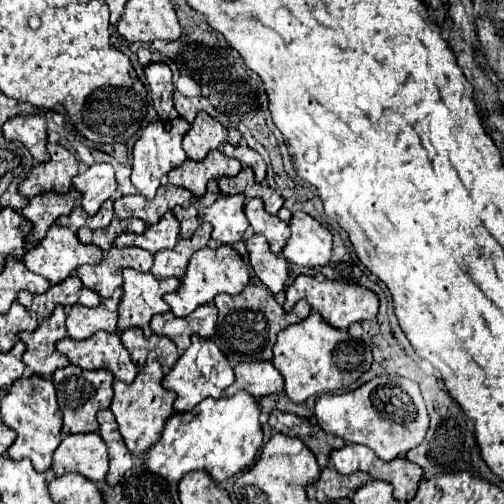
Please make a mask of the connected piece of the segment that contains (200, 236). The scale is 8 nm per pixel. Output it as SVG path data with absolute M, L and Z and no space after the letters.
M202 223L194 235L190 239L180 239L178 245L174 249L166 249L166 251L158 251L154 255L154 267L152 267L152 275L156 279L168 279L168 277L176 277L176 279L182 279L184 273L186 273L186 267L188 267L188 261L190 257L206 247L208 239L210 239L210 225Z

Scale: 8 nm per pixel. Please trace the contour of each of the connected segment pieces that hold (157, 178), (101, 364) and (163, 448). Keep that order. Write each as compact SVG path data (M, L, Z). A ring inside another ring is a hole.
M182 117L172 119L170 127L166 127L162 121L154 121L144 129L144 133L134 143L134 149L132 149L132 183L140 195L144 195L146 199L154 197L156 189L160 187L168 171L174 167L180 167L188 159L182 149L182 139L188 131L190 131L190 123Z
M98 331L82 341L66 337L58 341L56 349L64 353L70 363L82 369L106 369L122 383L132 383L138 373L138 367L132 363L130 353L116 333Z
M238 391L234 397L204 399L188 413L174 413L144 463L152 473L168 481L180 481L186 473L204 469L220 483L240 473L254 461L262 439L260 403L256 403L250 393Z

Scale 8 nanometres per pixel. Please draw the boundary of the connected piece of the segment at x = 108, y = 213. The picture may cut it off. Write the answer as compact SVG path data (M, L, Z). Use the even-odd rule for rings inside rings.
M110 199L110 201L106 201L94 217L88 217L88 219L86 219L86 223L84 223L84 225L86 225L86 227L90 227L90 229L106 229L106 227L110 225L112 217L114 217L112 203L114 203L112 199Z

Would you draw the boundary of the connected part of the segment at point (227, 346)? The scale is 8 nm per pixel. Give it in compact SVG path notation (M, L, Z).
M248 285L238 295L218 295L214 303L218 307L218 323L212 339L226 355L230 365L242 361L270 361L276 335L286 327L286 313L274 295L262 285Z

